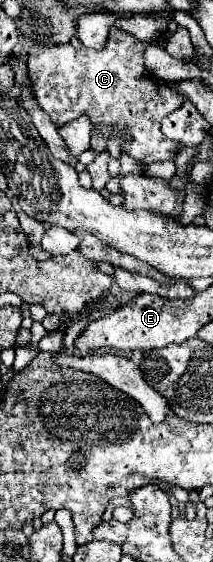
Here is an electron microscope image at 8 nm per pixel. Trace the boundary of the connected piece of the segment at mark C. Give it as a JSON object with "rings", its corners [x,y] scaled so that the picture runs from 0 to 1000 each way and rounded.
{"rings":[[[516,52],[507,73],[479,87],[347,87],[319,77],[282,77],[263,87],[263,80],[169,73],[131,91],[122,112],[141,119],[131,137],[160,151],[178,187],[272,226],[385,201],[413,201],[441,226],[479,230],[488,240],[507,240],[535,222],[554,230],[601,226],[620,240],[601,272],[676,294],[826,283],[854,254],[779,247],[751,233],[751,215],[854,187],[869,169],[808,160],[793,146],[704,137],[667,109],[676,80],[695,80],[695,73],[648,73],[554,52]]]}

